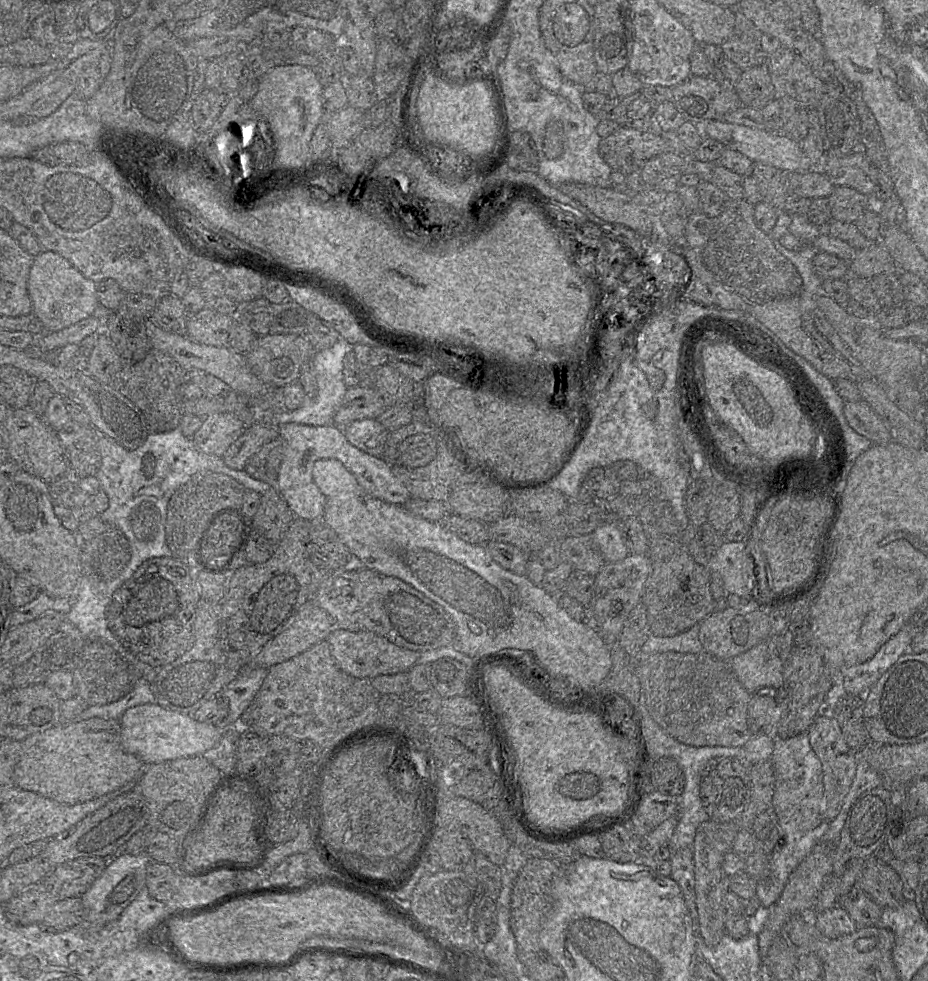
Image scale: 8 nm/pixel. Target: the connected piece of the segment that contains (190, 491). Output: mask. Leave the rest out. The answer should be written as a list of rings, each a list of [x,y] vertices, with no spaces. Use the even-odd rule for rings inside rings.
[[[200,471],[180,486],[171,496],[165,522],[166,543],[175,558],[194,551],[212,519],[220,511],[241,507],[246,489],[232,477],[219,472]]]

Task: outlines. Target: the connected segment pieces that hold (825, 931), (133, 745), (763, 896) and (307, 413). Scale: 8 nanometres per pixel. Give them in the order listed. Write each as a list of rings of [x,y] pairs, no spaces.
[[[841,906],[816,912],[814,926],[821,935],[830,939],[852,934],[858,929],[849,914]]]
[[[157,703],[130,708],[125,711],[119,721],[122,748],[137,756],[145,765],[202,756],[220,741],[224,731],[227,730],[217,725],[198,722],[192,715],[165,709]]]
[[[808,732],[787,739],[776,738],[771,761],[774,767],[771,809],[784,835],[784,845],[770,860],[768,876],[755,882],[760,905],[768,909],[778,901],[790,874],[822,841],[829,826],[829,820],[826,818],[822,765],[810,745]]]
[[[340,337],[337,342],[330,348],[317,351],[312,358],[313,370],[318,383],[318,392],[315,397],[308,397],[305,394],[303,404],[296,410],[289,411],[282,409],[273,415],[273,420],[280,422],[292,422],[312,426],[334,425],[334,416],[338,410],[345,393],[348,389],[344,382],[343,360],[353,345],[349,345]]]

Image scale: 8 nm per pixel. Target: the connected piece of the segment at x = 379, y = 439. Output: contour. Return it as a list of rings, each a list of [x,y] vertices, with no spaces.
[[[377,419],[355,420],[342,429],[353,446],[371,456],[382,458],[390,431]]]

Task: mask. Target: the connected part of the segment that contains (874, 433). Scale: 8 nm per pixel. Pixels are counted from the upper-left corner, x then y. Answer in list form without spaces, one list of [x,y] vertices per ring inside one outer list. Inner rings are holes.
[[[864,400],[845,402],[844,416],[853,430],[873,444],[887,444],[892,441],[885,423]]]

